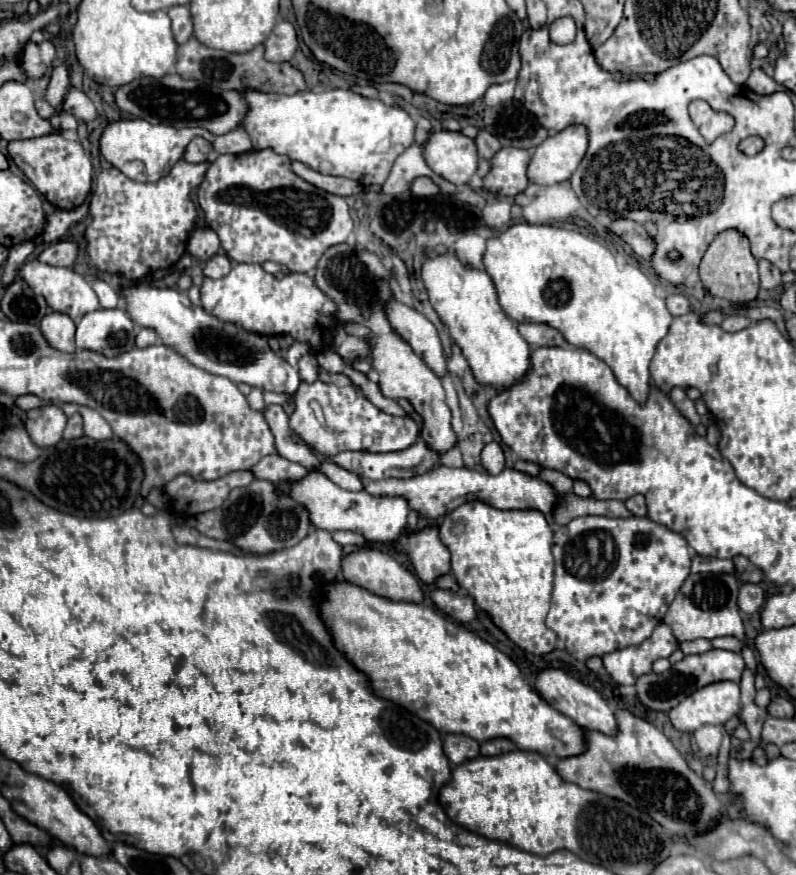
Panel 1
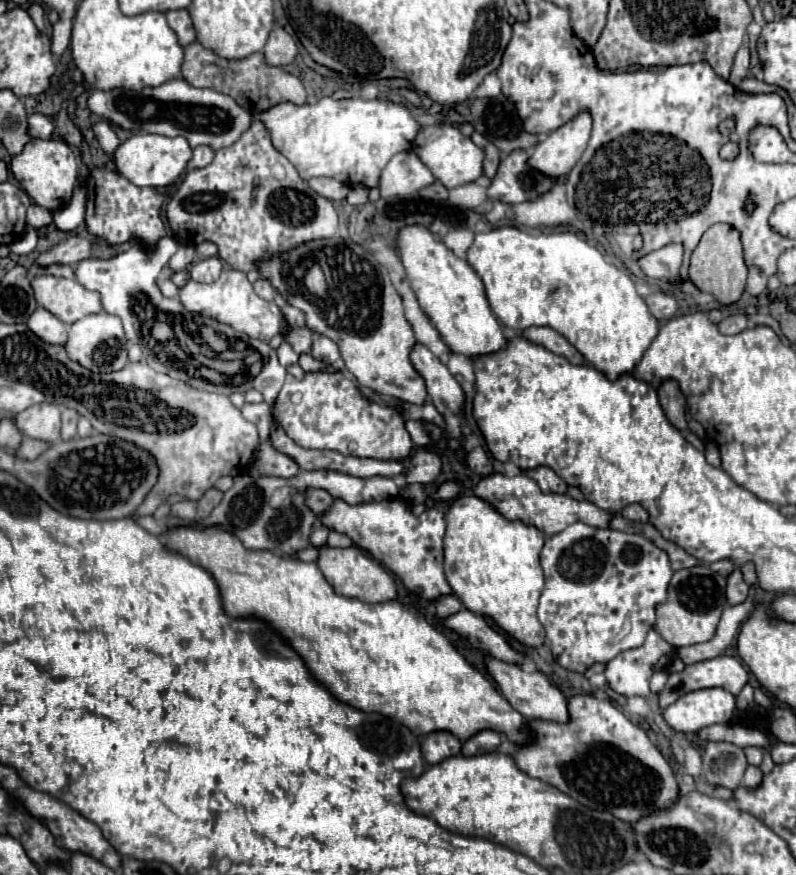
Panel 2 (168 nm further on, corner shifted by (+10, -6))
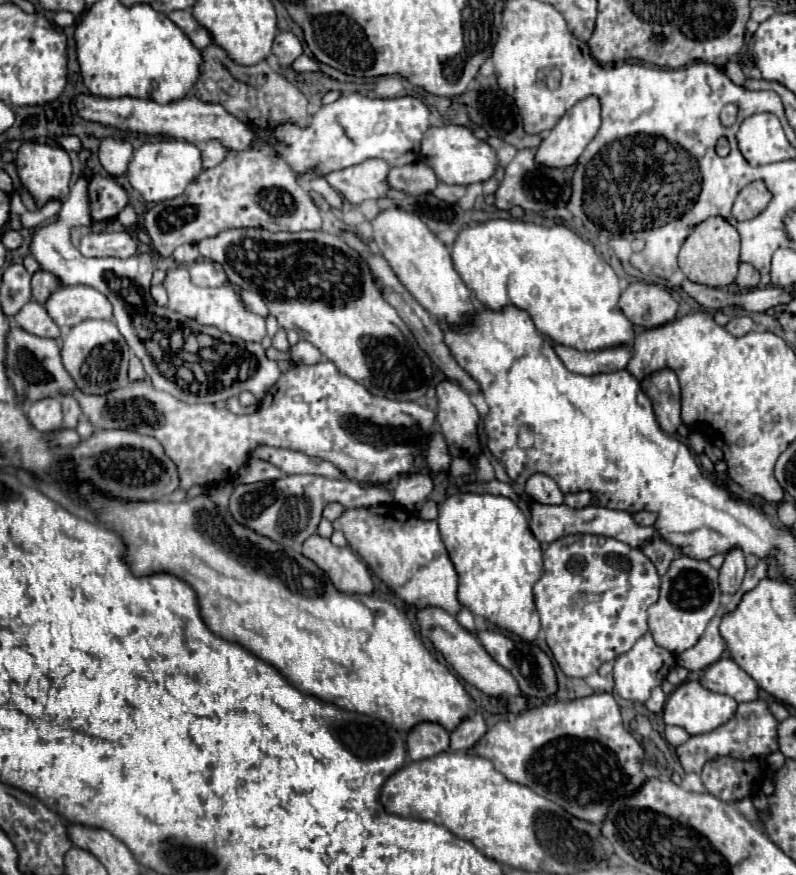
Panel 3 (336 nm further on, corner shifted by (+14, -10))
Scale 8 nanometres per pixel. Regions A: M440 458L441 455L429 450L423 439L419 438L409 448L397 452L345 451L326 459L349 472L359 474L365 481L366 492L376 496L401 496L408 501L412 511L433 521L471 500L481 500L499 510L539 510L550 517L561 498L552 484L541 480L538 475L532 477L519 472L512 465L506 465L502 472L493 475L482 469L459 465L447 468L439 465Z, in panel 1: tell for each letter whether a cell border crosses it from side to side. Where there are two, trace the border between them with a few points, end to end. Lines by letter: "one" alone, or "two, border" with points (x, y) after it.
A: two, border (438, 465), (435, 464), (428, 471), (410, 477), (365, 481)

